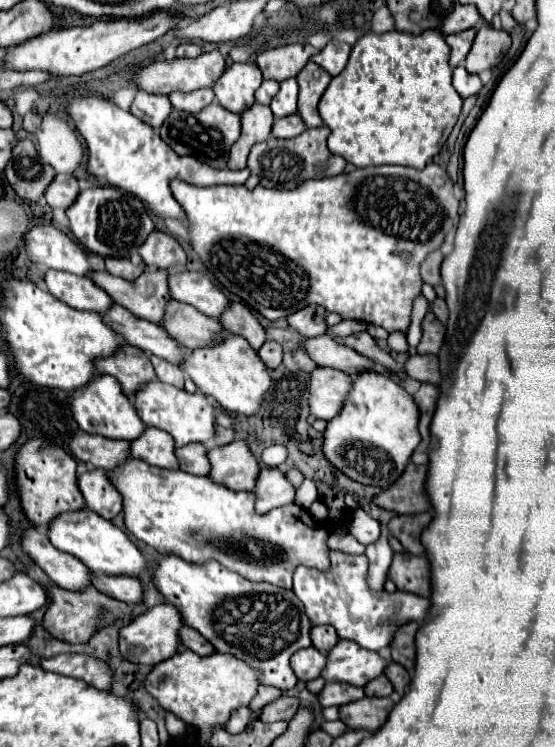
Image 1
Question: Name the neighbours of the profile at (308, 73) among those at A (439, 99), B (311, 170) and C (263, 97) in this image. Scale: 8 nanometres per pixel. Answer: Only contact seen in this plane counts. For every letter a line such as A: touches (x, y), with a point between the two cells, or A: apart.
A: touches (319, 101)
B: touches (315, 127)
C: apart

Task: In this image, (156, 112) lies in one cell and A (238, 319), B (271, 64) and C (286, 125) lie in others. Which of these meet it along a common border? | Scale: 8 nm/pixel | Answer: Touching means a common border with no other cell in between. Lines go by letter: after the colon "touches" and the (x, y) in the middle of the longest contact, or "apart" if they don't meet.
A: apart
B: apart
C: apart

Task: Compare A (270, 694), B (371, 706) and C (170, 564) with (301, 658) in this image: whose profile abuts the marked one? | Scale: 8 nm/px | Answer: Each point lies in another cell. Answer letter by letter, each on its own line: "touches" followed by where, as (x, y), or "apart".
A: apart
B: apart
C: touches (290, 662)

